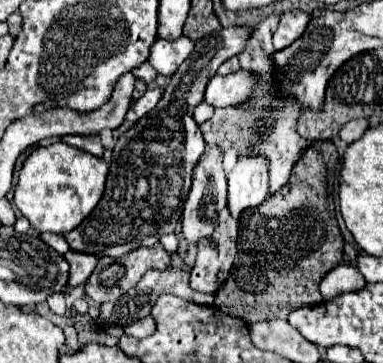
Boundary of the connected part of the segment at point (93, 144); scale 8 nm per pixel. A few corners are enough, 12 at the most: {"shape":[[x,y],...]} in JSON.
{"shape":[[65,135],[67,145],[103,157],[97,135]]}

